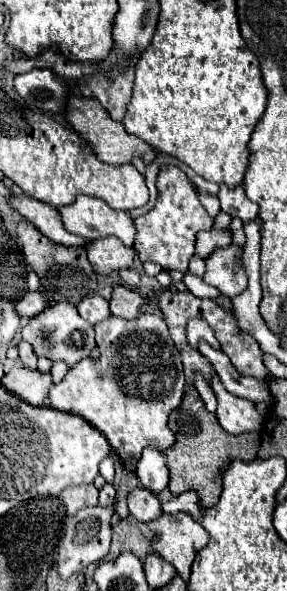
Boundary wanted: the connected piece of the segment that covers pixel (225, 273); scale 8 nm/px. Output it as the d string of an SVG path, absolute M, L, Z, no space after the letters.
M228 244L224 248L216 248L204 262L204 282L218 288L220 294L234 298L246 290L248 278L242 266L242 248L236 244Z

